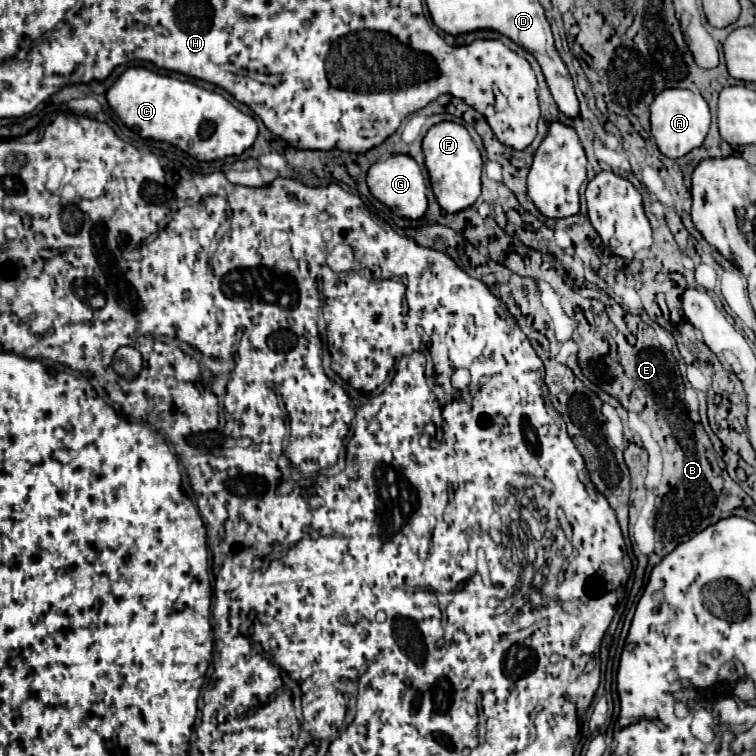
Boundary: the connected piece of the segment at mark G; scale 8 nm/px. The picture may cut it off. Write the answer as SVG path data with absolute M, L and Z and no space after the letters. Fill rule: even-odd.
M392 154L386 160L378 160L368 170L366 182L368 182L372 196L378 198L382 204L386 204L390 210L394 210L398 216L404 216L404 218L422 218L424 216L424 212L428 208L426 184L424 184L422 170L418 168L418 164L412 156Z

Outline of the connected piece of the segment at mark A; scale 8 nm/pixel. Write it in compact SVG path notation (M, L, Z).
M672 88L660 92L654 102L650 104L650 122L652 122L652 136L656 140L658 150L668 158L682 158L694 148L704 144L704 138L710 128L710 108L700 92Z

